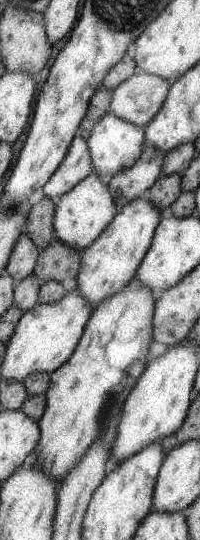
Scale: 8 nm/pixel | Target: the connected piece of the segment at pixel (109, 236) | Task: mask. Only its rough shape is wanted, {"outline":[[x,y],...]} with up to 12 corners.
{"outline":[[146,197],[86,251],[79,293],[95,308],[137,276],[161,224]]}

